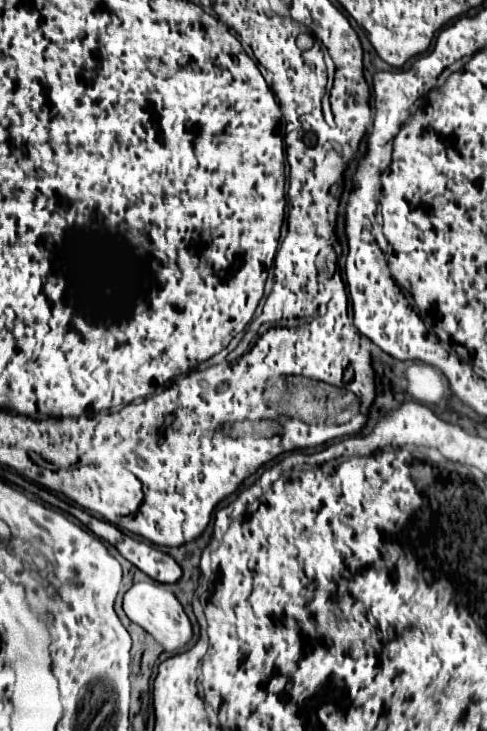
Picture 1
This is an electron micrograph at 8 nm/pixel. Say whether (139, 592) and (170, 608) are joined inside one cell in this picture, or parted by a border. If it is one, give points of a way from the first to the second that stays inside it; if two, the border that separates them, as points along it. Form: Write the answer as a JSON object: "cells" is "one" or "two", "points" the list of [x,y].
{"cells":"one","points":[[156,599]]}

